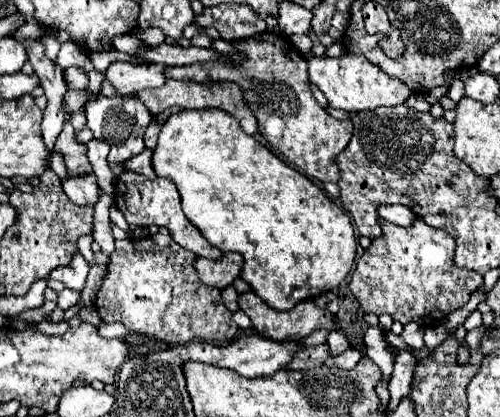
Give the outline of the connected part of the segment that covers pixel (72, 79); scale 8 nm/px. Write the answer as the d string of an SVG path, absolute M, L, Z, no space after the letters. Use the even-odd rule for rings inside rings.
M68 67L66 71L66 85L68 89L74 89L74 91L82 91L82 89L88 89L88 73L80 67Z

